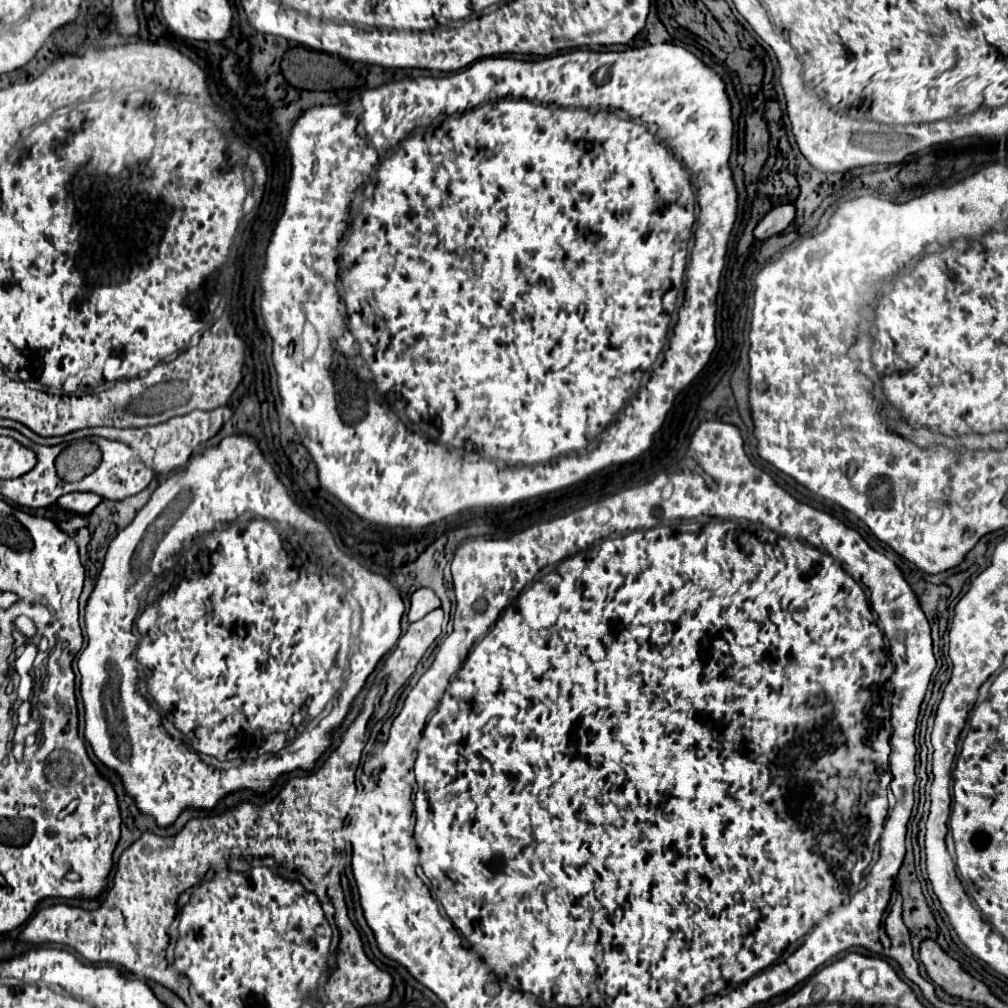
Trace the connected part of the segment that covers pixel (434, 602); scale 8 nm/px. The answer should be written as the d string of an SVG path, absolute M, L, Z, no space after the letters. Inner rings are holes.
M418 589L412 599L410 599L410 611L408 611L408 621L418 621L432 609L440 607L440 599L432 589Z

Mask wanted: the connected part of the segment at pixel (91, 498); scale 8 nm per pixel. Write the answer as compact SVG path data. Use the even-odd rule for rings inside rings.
M66 493L58 499L64 509L72 509L76 513L90 513L102 501L96 493Z

